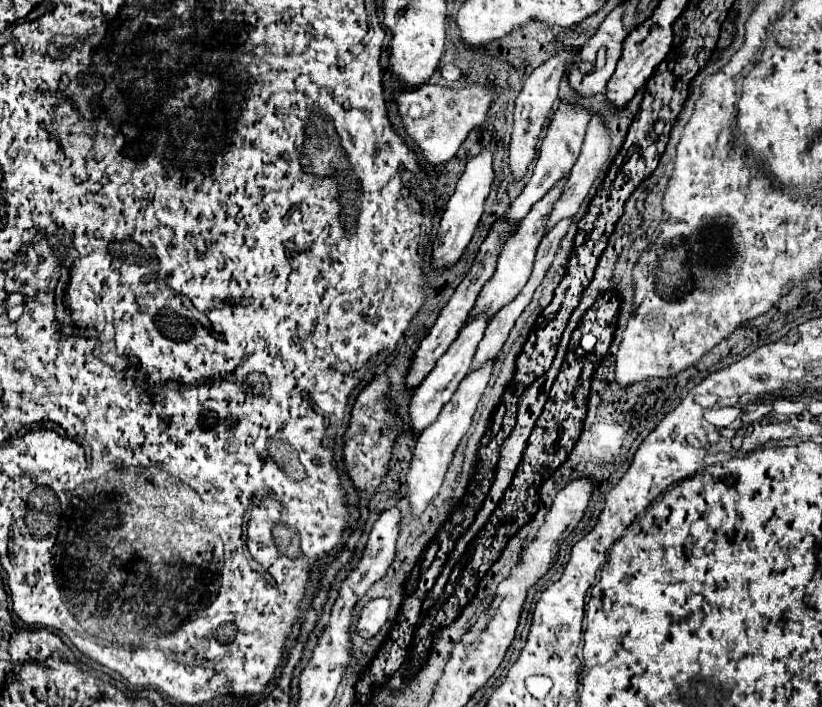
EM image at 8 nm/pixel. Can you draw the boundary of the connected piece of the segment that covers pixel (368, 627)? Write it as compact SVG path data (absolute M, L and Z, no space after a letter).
M389 598L371 600L369 604L363 606L361 616L353 628L359 632L361 638L367 640L381 630L381 626L387 622L387 614L389 614Z

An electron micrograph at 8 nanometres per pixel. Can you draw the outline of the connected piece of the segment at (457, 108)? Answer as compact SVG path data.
M423 84L419 90L401 92L397 96L397 110L405 132L413 138L413 144L423 154L425 162L431 166L439 166L449 162L457 154L467 134L475 126L485 122L491 108L491 96L493 92L481 84L471 84L461 90L443 88L437 84Z

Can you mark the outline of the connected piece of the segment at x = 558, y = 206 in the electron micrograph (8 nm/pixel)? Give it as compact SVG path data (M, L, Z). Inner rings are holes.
M593 116L589 126L587 126L587 134L585 134L585 140L583 140L583 146L581 146L581 154L579 154L579 158L577 158L577 162L575 162L569 178L567 178L567 184L563 186L563 192L561 192L559 200L553 204L553 210L551 210L549 220L547 220L547 230L551 230L563 218L571 218L579 210L579 204L585 200L591 184L597 180L597 176L601 172L601 166L609 158L609 142L611 142L609 130L601 124L601 120L597 116Z

